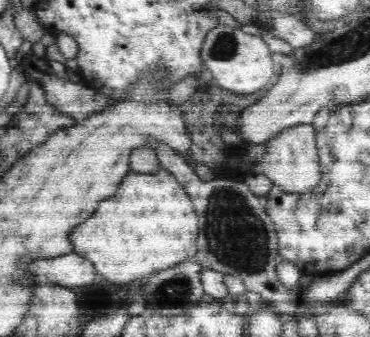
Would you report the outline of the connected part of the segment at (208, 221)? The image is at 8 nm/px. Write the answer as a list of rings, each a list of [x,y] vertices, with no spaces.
[[[152,140],[151,148],[156,152],[159,159],[159,164],[174,175],[174,178],[184,186],[186,193],[192,199],[194,211],[198,216],[198,229],[200,229],[196,243],[196,257],[200,265],[206,270],[214,270],[224,275],[236,276],[245,283],[247,291],[254,291],[260,293],[263,299],[268,301],[294,301],[300,299],[302,293],[298,293],[298,285],[288,290],[284,284],[280,283],[278,279],[276,259],[278,259],[278,236],[274,229],[274,223],[270,220],[270,216],[266,214],[264,199],[259,198],[255,193],[250,191],[244,182],[232,181],[232,179],[220,179],[215,177],[214,181],[203,181],[194,171],[194,165],[182,156],[180,153],[174,151],[170,146],[162,143],[160,140]]]

